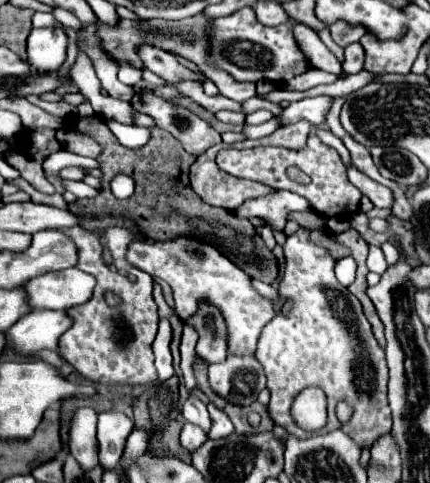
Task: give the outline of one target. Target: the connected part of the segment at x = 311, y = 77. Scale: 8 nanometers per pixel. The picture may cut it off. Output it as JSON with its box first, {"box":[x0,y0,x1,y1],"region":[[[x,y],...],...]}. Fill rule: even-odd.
{"box":[285,68,338,91],"region":[[[312,68],[285,83],[285,88],[294,91],[305,91],[321,84],[334,83],[338,75]]]}

